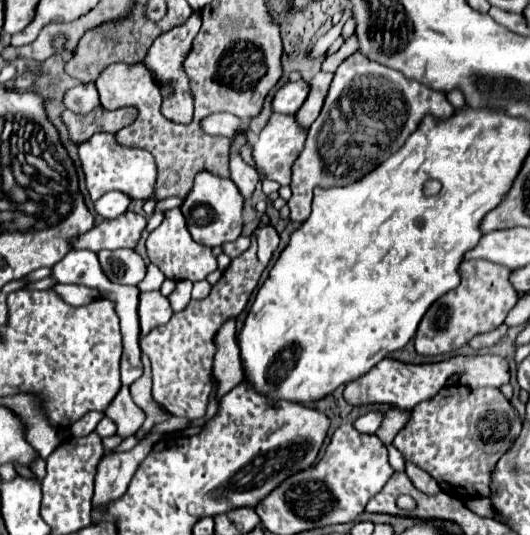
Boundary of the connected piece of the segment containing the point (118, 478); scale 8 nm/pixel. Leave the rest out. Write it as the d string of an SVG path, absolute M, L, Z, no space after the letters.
M152 433L144 438L129 452L119 454L105 454L97 468L95 476L95 494L93 494L93 506L107 506L115 502L115 498L121 498L137 470L137 466L143 462L143 458L151 452L153 446L163 438L163 435Z

